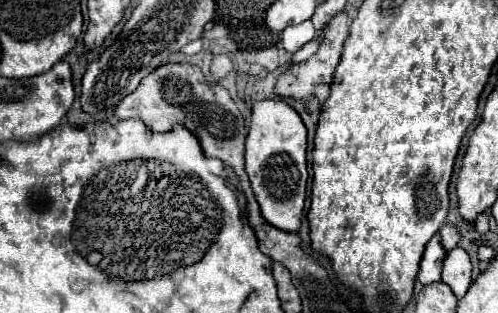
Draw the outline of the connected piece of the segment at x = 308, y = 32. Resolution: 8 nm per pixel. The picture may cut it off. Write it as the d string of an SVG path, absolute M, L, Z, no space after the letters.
M310 20L298 24L298 26L288 26L282 34L280 34L282 42L284 42L284 48L288 52L296 52L300 50L306 42L310 42L314 38L314 26Z

